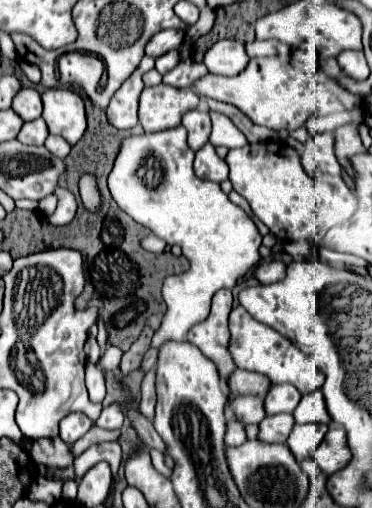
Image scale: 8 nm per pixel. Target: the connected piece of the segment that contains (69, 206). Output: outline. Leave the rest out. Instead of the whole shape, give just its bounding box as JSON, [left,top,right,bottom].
[48,186,76,226]

